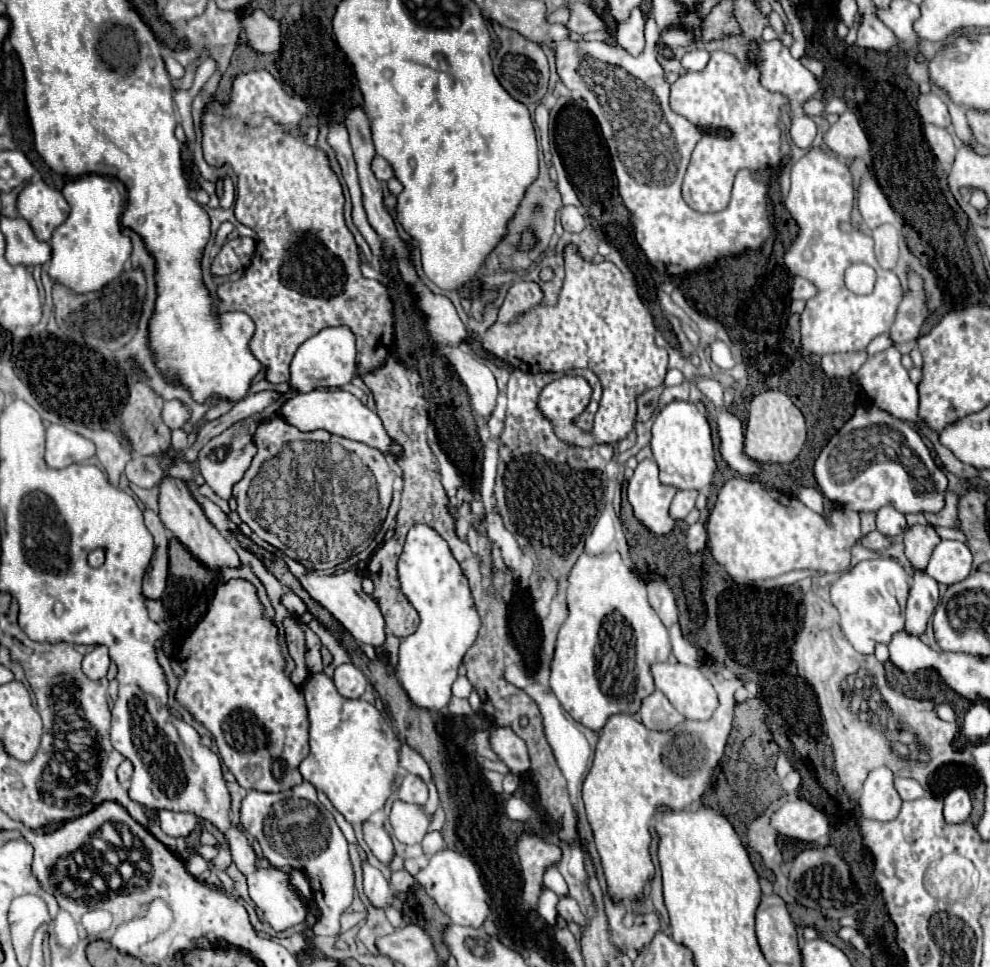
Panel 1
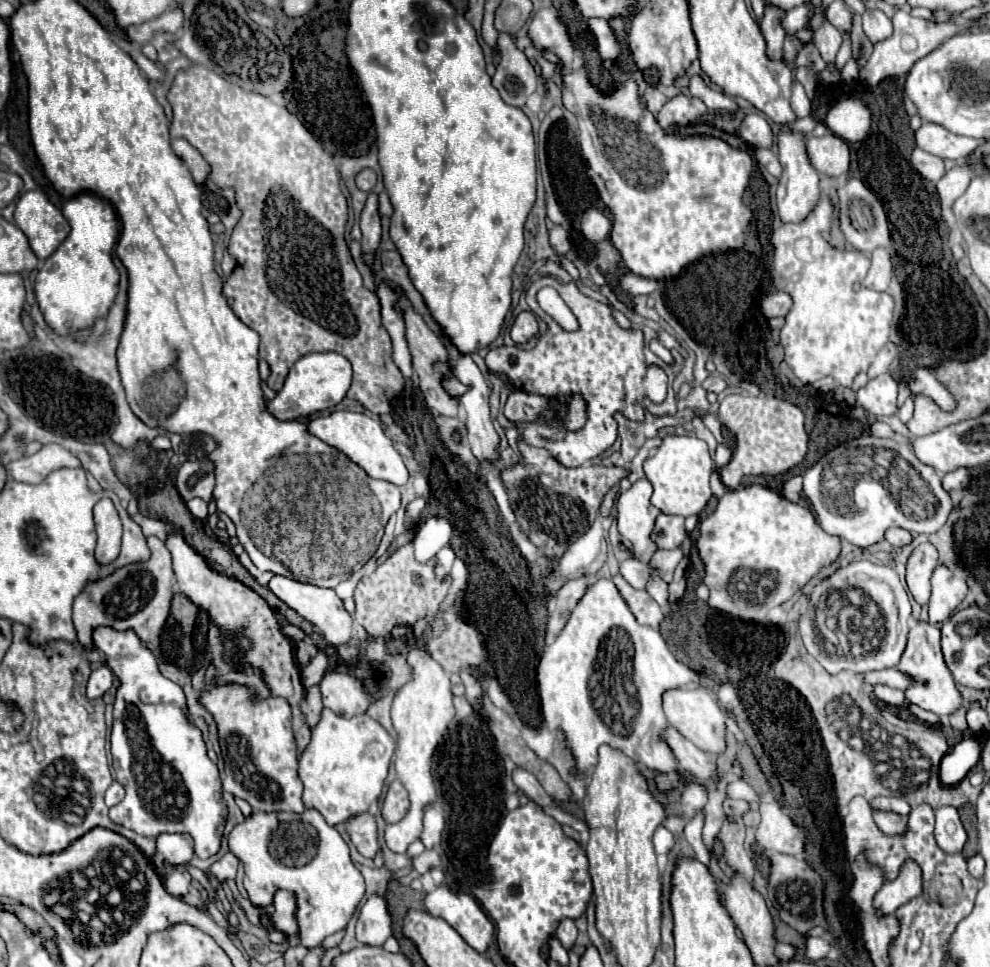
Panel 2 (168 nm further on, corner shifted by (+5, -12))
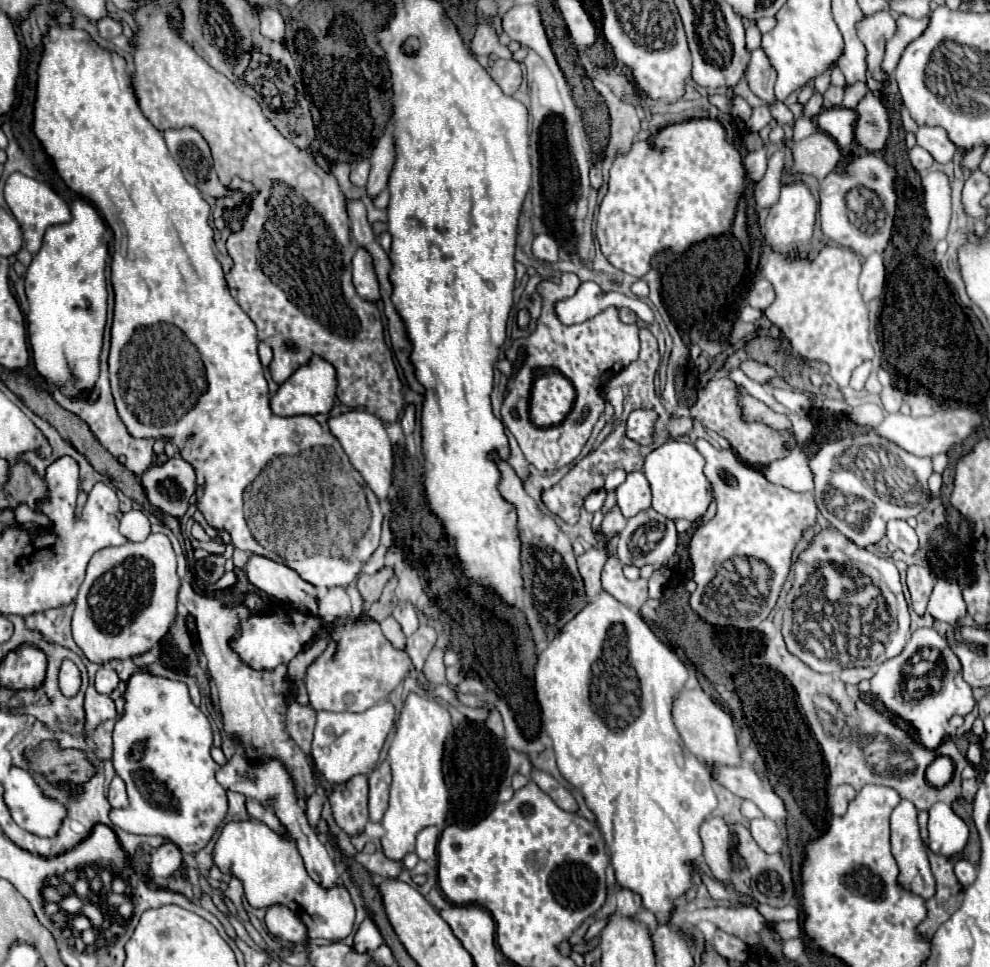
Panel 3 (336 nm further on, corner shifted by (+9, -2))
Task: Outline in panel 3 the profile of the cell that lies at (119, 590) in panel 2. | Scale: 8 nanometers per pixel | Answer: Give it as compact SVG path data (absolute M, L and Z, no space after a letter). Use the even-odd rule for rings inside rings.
M150 534L144 542L126 542L124 546L104 548L92 556L86 568L84 582L80 584L74 616L72 636L90 662L106 664L112 658L132 658L150 650L162 640L176 616L176 594L180 578L176 574L176 556L166 534Z

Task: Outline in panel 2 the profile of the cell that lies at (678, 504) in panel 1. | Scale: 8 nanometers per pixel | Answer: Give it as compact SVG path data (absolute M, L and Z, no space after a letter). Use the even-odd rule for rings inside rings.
M660 514L654 522L652 538L654 538L654 544L662 550L674 550L674 548L682 546L684 538L686 538L684 518L682 516Z

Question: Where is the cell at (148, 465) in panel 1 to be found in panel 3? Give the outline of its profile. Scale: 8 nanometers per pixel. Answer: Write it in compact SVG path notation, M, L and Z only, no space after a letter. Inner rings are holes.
M312 356L304 366L300 366L270 398L270 406L278 416L298 416L298 414L326 414L334 406L336 394L336 368L322 356Z

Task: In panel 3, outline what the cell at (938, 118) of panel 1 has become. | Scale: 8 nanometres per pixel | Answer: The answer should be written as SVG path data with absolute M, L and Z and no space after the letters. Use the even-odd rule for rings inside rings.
M920 126L916 132L916 140L918 140L918 146L926 148L940 164L946 164L954 158L956 146L948 138L946 130L940 126Z

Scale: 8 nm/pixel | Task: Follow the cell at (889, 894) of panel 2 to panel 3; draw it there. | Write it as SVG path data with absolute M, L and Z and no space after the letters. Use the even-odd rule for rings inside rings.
M902 800L890 814L890 842L892 842L892 854L894 854L894 860L900 868L900 874L898 874L898 884L908 890L908 892L914 892L922 898L930 898L934 896L934 876L930 872L930 864L928 864L928 856L926 856L926 850L922 846L922 840L920 840L920 832L918 832L918 820L916 820L916 806L910 804L908 800Z

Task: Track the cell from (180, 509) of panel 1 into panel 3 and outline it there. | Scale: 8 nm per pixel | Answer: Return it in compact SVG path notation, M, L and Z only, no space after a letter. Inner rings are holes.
M182 580L178 600L196 618L200 650L208 660L210 678L218 686L226 732L232 738L240 738L240 746L244 748L246 756L254 758L274 756L282 760L288 772L292 774L296 788L304 792L304 796L312 794L314 792L312 764L286 732L286 710L292 700L292 682L288 678L286 664L280 664L274 670L254 670L230 646L230 642L240 636L242 622L252 616L248 606L242 604L242 596L236 596L232 592L202 594L192 588L190 580Z

